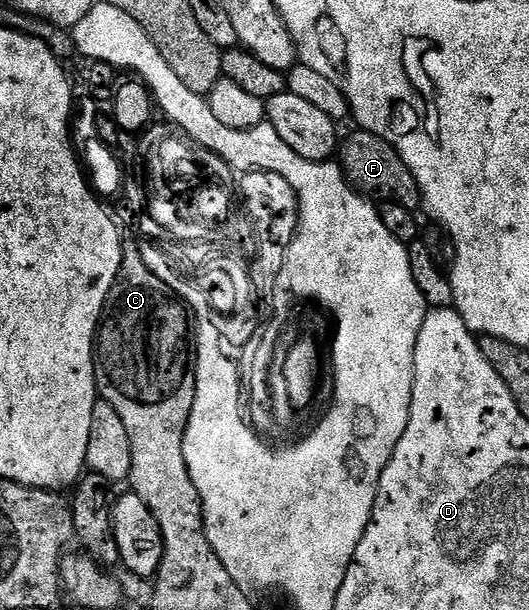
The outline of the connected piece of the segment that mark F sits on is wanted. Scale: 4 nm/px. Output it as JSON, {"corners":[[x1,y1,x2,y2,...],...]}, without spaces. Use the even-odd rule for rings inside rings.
{"corners":[[354,131,342,138,337,149,337,161,343,170,352,189,361,197,366,197,375,203,391,202,410,211,420,208,419,184,409,171,409,167,401,159,399,152,385,139,372,133]]}

